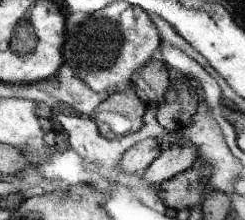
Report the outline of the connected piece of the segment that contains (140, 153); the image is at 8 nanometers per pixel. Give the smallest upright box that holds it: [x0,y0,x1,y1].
[119,139,159,173]

